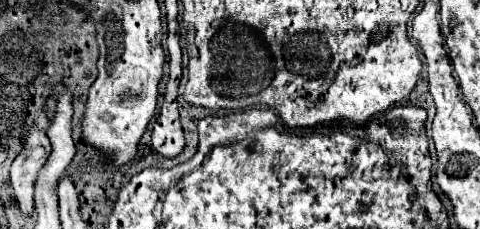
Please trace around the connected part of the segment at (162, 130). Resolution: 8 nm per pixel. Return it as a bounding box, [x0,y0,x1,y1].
[152,73,184,157]

